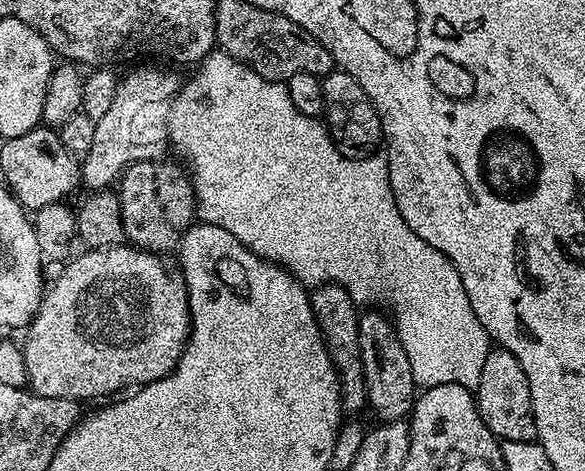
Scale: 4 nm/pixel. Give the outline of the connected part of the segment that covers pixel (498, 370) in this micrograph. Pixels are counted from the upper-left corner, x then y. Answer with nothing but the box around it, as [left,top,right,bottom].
[475,348,537,442]

